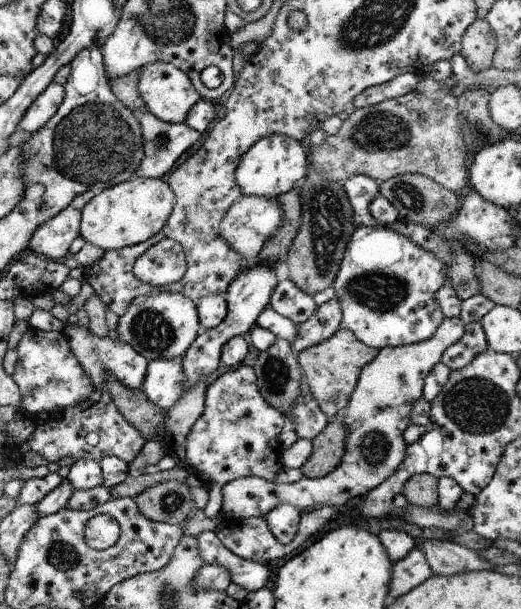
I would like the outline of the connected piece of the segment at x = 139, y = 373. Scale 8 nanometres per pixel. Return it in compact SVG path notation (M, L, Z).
M70 320L65 325L64 335L70 341L72 353L78 357L79 363L83 365L84 371L92 377L93 385L96 390L104 389L109 378L120 379L122 385L130 387L130 389L141 389L143 387L146 371L150 366L150 361L146 357L136 352L128 343L121 340L110 339L110 337L96 337L86 327L80 327L75 320Z

